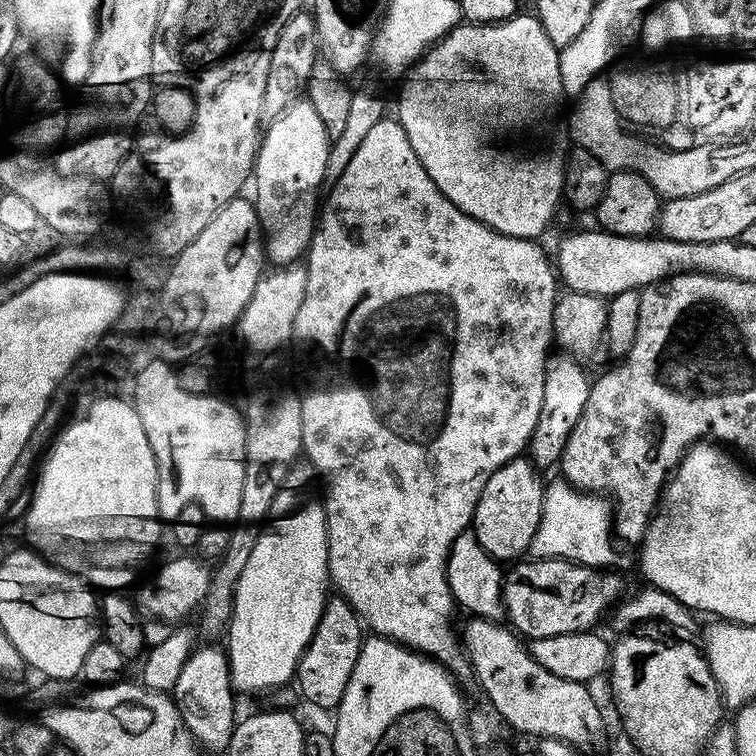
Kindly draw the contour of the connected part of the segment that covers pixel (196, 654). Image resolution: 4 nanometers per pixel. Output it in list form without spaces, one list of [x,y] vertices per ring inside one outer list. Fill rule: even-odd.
[[[197,647],[188,655],[174,689],[185,728],[205,753],[227,753],[228,743],[238,723],[236,700],[231,681],[227,653],[220,647]],[[208,751],[208,752],[207,752]]]

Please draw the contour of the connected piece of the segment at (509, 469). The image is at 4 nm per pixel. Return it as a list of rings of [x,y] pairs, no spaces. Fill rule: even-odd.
[[[517,458],[494,470],[486,486],[482,486],[478,506],[472,515],[471,531],[476,533],[482,547],[501,561],[515,561],[523,557],[532,547],[532,539],[538,530],[544,501],[544,488],[536,475],[538,472],[531,460]]]

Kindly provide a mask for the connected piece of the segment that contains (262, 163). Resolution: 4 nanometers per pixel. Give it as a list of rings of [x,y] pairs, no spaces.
[[[307,102],[293,104],[281,116],[271,121],[268,128],[268,134],[263,135],[259,151],[256,154],[254,169],[256,198],[254,197],[254,205],[257,218],[260,219],[267,259],[276,266],[295,264],[307,253],[308,245],[311,244],[314,235],[314,225],[318,220],[316,196],[320,183],[324,180],[324,171],[328,168],[330,137],[326,126],[322,126],[322,118],[318,118],[318,114],[314,114],[314,106]]]

